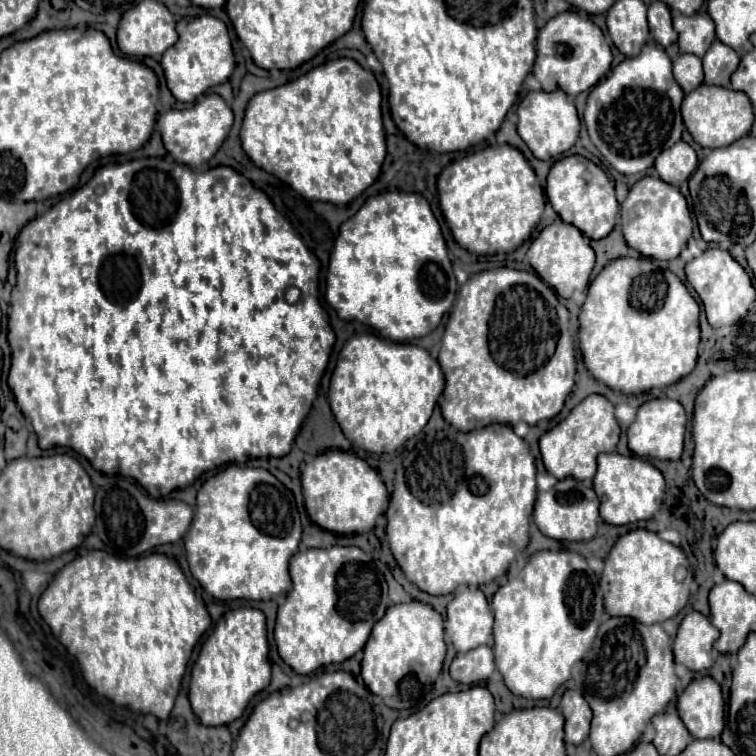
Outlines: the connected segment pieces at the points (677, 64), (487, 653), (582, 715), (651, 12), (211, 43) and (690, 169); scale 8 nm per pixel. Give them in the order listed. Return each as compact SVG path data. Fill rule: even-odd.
M682 53L676 61L674 61L674 79L678 81L678 85L682 87L684 93L692 93L698 85L702 85L704 81L704 73L702 73L702 61L696 55L688 55Z
M480 645L468 653L456 655L456 659L450 665L450 677L458 683L478 683L492 675L496 669L494 665L494 653L488 645Z
M568 689L562 697L562 713L566 717L564 725L564 741L572 745L580 745L590 731L592 709L582 697L582 693Z
M652 1L652 5L648 7L648 25L650 25L650 33L652 33L654 41L660 43L662 47L676 43L678 33L672 27L670 9L668 9L666 3Z
M200 15L194 19L184 17L176 23L176 31L178 41L162 55L160 65L164 69L170 93L182 103L192 103L198 95L206 93L210 87L228 81L234 69L232 45L226 25L212 15Z
M678 141L674 147L664 149L654 161L654 169L658 177L674 187L684 183L694 173L696 165L698 165L698 157L694 149L684 141Z

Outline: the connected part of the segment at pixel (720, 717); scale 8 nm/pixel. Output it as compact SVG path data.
M712 677L694 679L678 697L678 715L694 739L720 737L724 729L724 697Z

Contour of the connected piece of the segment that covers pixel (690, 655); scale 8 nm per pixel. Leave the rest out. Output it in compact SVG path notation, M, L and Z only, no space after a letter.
M688 613L674 639L674 659L690 671L704 671L714 663L712 645L718 639L718 629L702 613Z

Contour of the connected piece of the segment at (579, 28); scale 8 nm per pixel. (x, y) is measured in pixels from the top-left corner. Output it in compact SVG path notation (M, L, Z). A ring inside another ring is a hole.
M566 11L552 17L540 29L536 53L538 55L532 75L542 83L542 89L544 91L562 89L570 97L576 97L578 93L592 89L608 73L612 63L612 51L602 31L590 19L584 19L574 11Z

